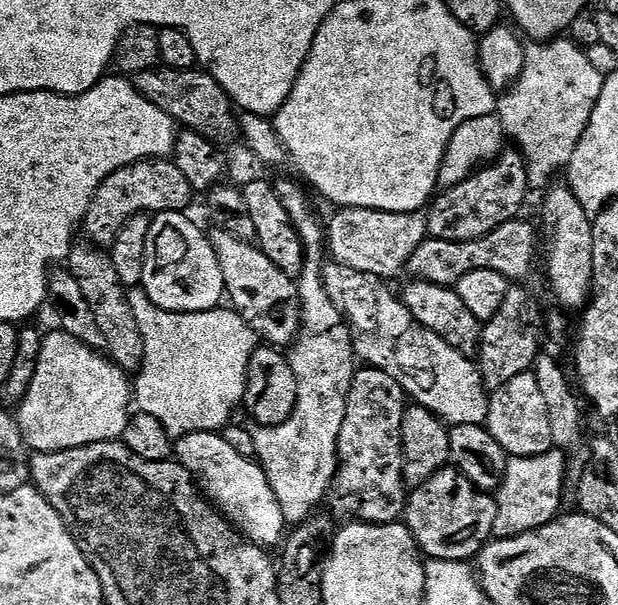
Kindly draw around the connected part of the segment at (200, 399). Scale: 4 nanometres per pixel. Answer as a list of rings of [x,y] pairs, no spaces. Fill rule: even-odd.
[[[139,287],[128,292],[127,302],[143,340],[143,363],[133,377],[133,401],[138,412],[159,420],[171,439],[186,433],[204,435],[222,430],[231,412],[242,406],[247,364],[257,348],[257,334],[231,307],[216,307],[200,313],[170,313],[152,303]]]

